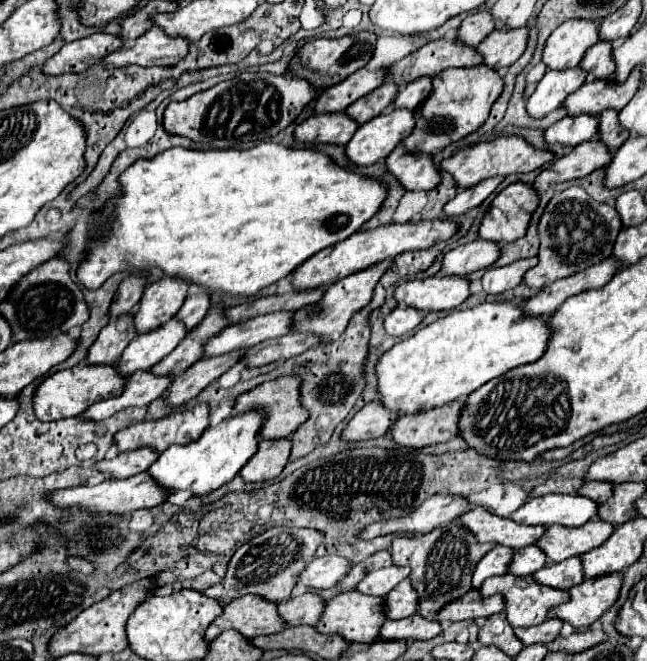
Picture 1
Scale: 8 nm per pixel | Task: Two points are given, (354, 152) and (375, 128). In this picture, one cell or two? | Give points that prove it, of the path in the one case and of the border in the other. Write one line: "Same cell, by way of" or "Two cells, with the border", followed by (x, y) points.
Same cell, by way of (355, 140)

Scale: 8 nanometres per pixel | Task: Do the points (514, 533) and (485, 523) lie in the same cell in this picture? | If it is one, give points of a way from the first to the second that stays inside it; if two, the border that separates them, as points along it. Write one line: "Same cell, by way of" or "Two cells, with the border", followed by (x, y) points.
Same cell, by way of (498, 529)

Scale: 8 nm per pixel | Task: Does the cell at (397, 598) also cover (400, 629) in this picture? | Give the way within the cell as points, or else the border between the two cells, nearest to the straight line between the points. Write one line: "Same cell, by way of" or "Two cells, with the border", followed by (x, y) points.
Two cells, with the border (386, 619), (400, 620), (408, 618), (409, 616), (414, 616), (416, 613), (418, 613)

